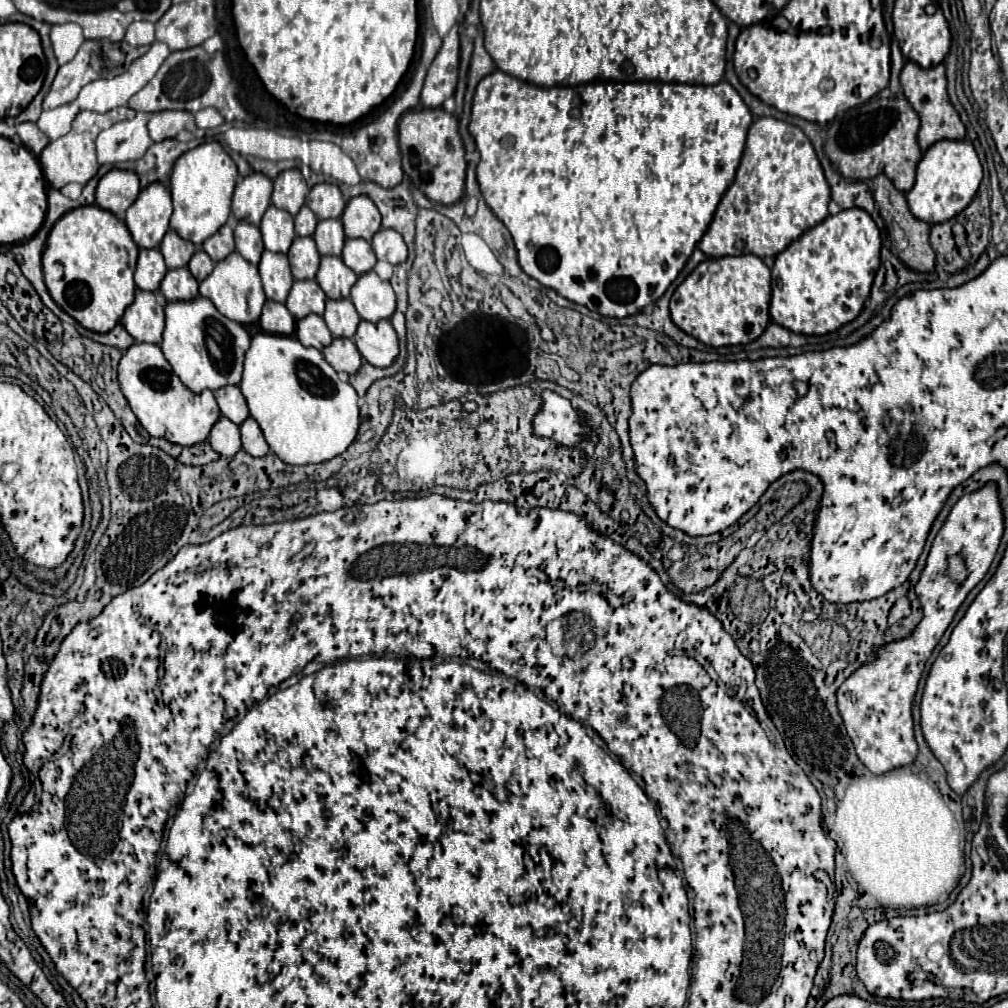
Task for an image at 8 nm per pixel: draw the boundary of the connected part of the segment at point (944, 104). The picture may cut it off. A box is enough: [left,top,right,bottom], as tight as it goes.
[901,61,965,151]

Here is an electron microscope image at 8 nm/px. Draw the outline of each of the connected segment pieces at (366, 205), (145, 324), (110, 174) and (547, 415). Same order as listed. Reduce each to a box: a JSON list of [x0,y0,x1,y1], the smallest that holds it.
[[341,195,381,241],[121,291,165,343],[95,169,141,219],[533,389,599,457]]

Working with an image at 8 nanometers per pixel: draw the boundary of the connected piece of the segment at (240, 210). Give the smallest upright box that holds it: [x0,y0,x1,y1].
[233,171,273,225]

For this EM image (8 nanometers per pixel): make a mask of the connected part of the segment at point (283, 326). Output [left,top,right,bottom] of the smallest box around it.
[259,301,295,335]

